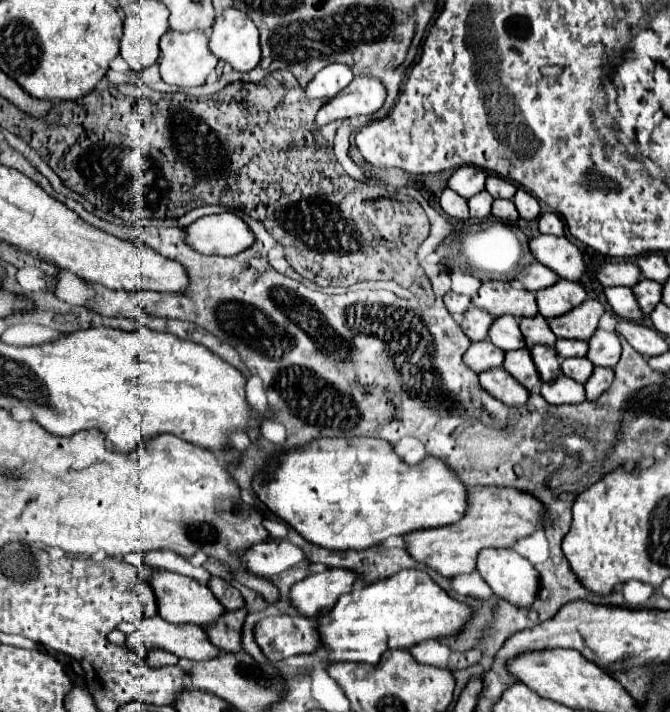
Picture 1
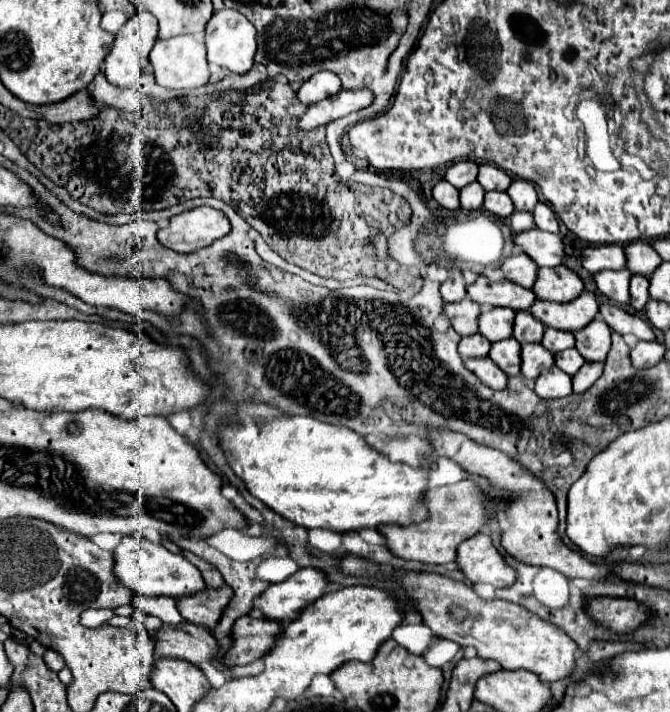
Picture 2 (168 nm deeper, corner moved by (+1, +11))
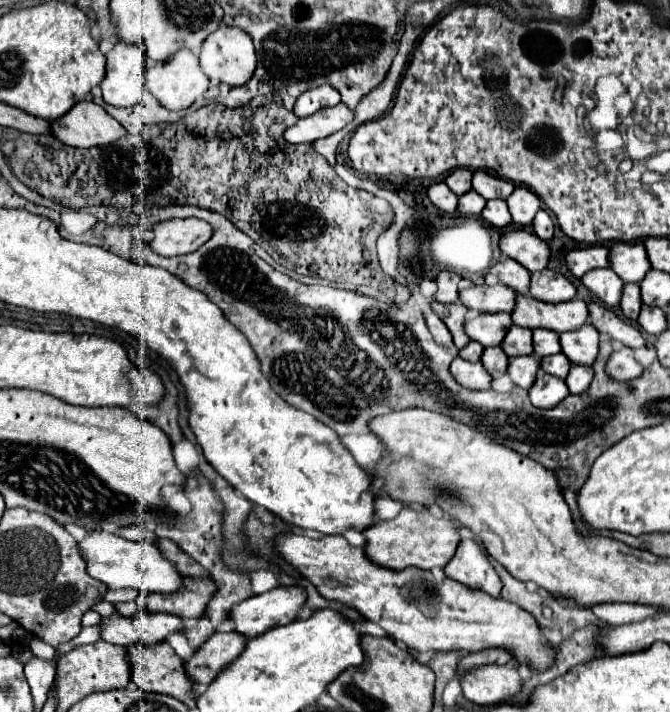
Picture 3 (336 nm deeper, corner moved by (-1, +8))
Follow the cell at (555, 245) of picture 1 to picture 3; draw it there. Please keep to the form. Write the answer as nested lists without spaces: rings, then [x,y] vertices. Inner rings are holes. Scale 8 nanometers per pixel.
[[[524,229],[504,233],[500,239],[500,249],[510,259],[522,263],[530,273],[544,269],[550,261],[550,245]]]

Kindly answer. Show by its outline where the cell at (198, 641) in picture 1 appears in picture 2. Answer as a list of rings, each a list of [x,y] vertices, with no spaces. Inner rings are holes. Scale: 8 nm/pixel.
[[[134,594],[132,606],[144,610],[146,614],[158,616],[164,624],[170,624],[170,626],[178,626],[178,624],[186,622],[180,616],[178,608],[176,608],[176,600],[168,598],[168,596],[142,596],[142,594]]]

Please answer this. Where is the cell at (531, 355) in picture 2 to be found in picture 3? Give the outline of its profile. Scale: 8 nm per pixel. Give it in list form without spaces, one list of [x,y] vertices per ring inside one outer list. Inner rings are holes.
[[[524,355],[524,357],[510,359],[510,365],[508,365],[510,379],[522,389],[532,387],[538,371],[540,371],[540,357],[536,355]]]

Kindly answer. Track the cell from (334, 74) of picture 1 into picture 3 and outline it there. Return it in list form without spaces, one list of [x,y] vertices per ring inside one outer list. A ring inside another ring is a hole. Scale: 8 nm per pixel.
[[[318,85],[314,89],[304,91],[294,103],[294,111],[298,117],[308,117],[324,107],[334,107],[340,103],[340,93],[332,85]]]

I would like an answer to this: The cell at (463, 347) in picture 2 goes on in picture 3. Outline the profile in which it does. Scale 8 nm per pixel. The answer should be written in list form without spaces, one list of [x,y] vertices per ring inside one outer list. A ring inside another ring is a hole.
[[[470,341],[464,349],[460,349],[460,357],[466,359],[466,361],[480,361],[480,355],[482,355],[484,347],[482,343],[476,343],[476,341]]]

